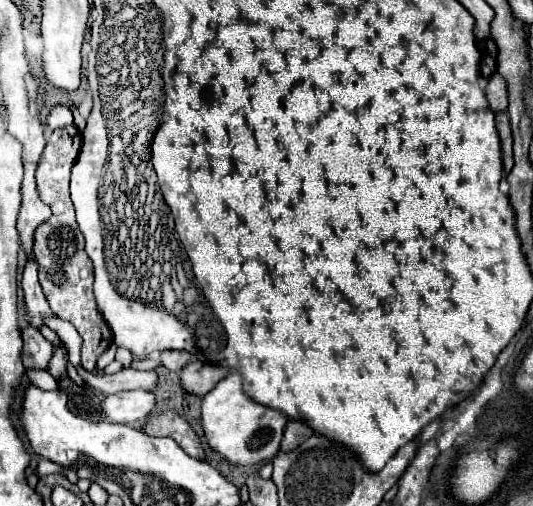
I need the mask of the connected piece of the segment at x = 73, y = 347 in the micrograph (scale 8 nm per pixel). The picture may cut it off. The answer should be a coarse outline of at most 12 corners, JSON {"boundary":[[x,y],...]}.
{"boundary":[[59,317],[47,319],[53,329],[65,341],[69,361],[79,365],[81,337],[75,327]]}

